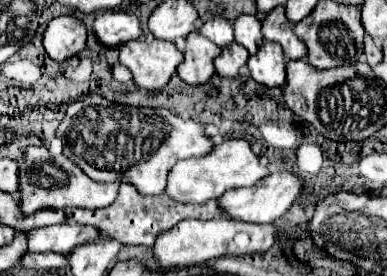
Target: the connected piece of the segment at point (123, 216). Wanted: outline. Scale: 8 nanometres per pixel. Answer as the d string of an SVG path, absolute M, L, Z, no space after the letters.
M121 184L115 202L107 208L99 208L99 210L67 208L65 212L67 212L67 222L75 222L75 224L81 224L81 226L93 226L101 234L121 242L123 246L143 244L143 246L149 246L149 248L153 246L159 232L173 228L175 224L179 224L185 218L211 220L211 218L217 218L217 216L223 214L221 208L217 206L217 200L209 200L205 204L181 204L181 202L169 198L167 194L163 194L163 196L141 196L139 192L135 192L135 188L131 188L131 184Z

